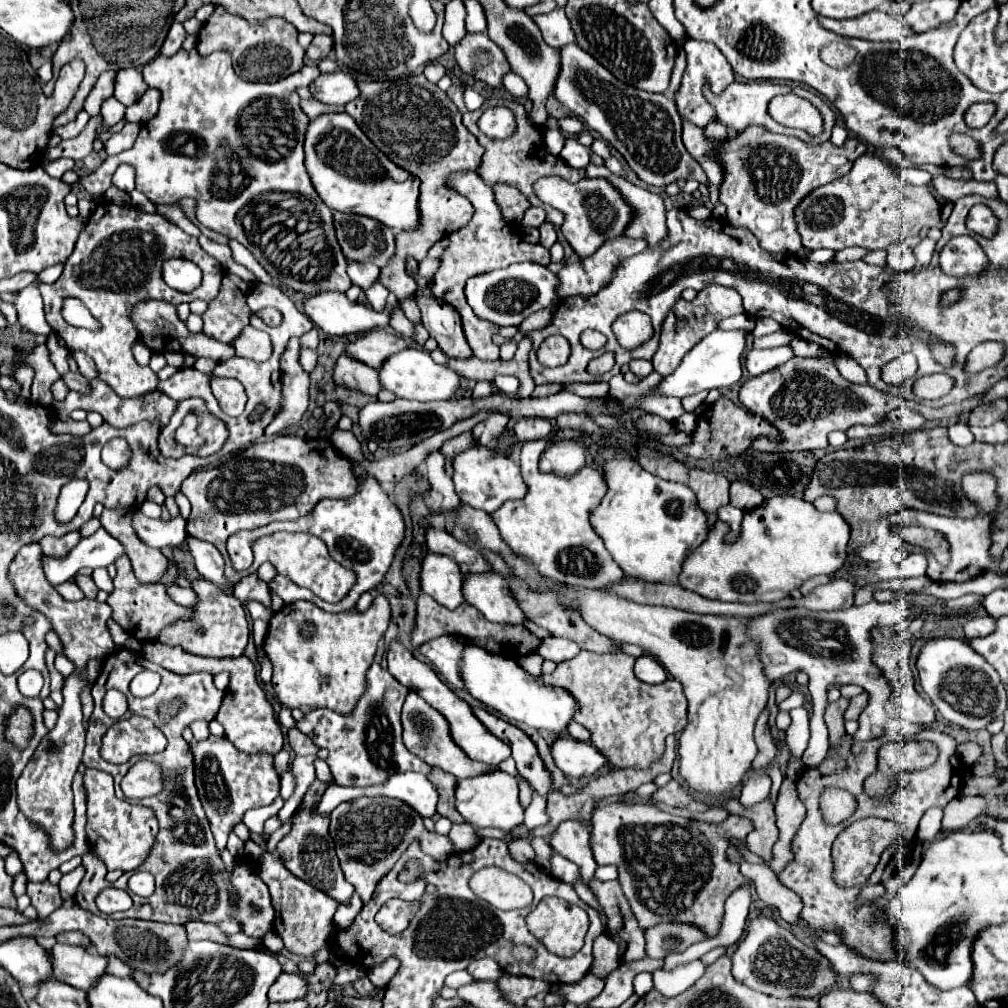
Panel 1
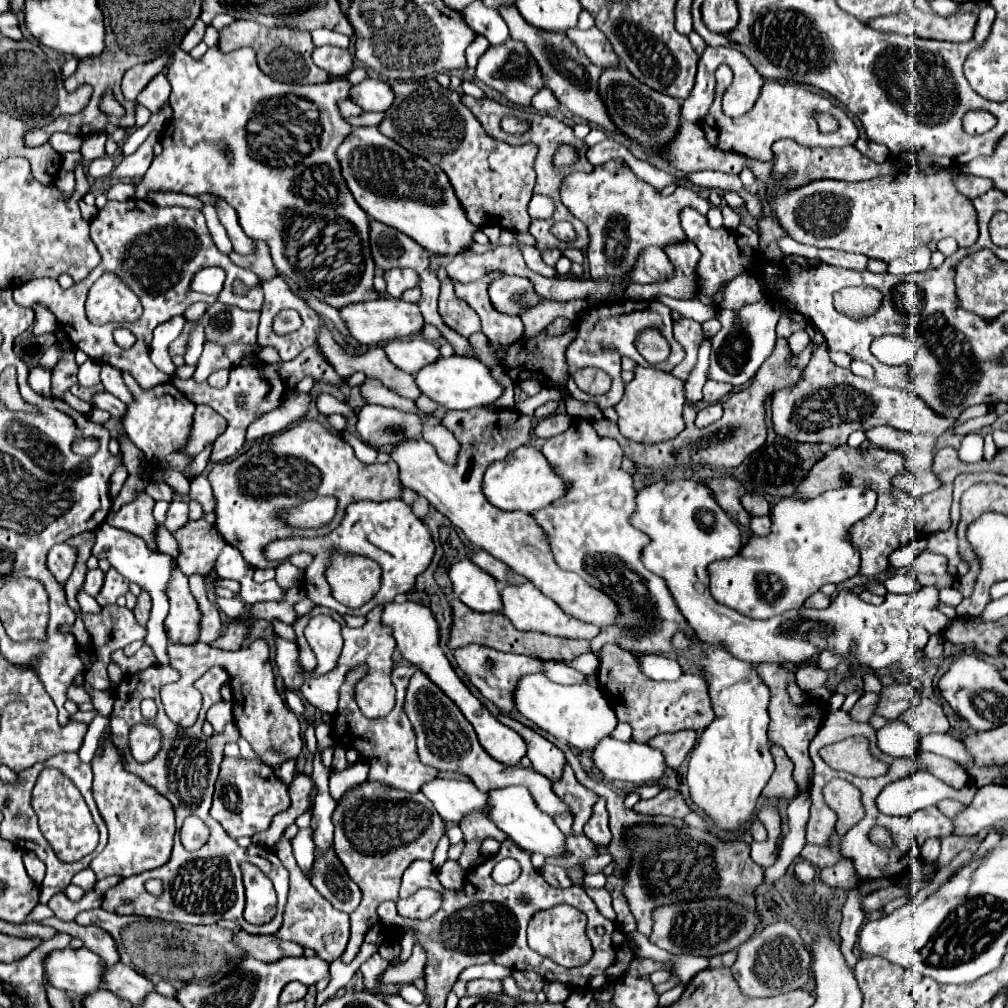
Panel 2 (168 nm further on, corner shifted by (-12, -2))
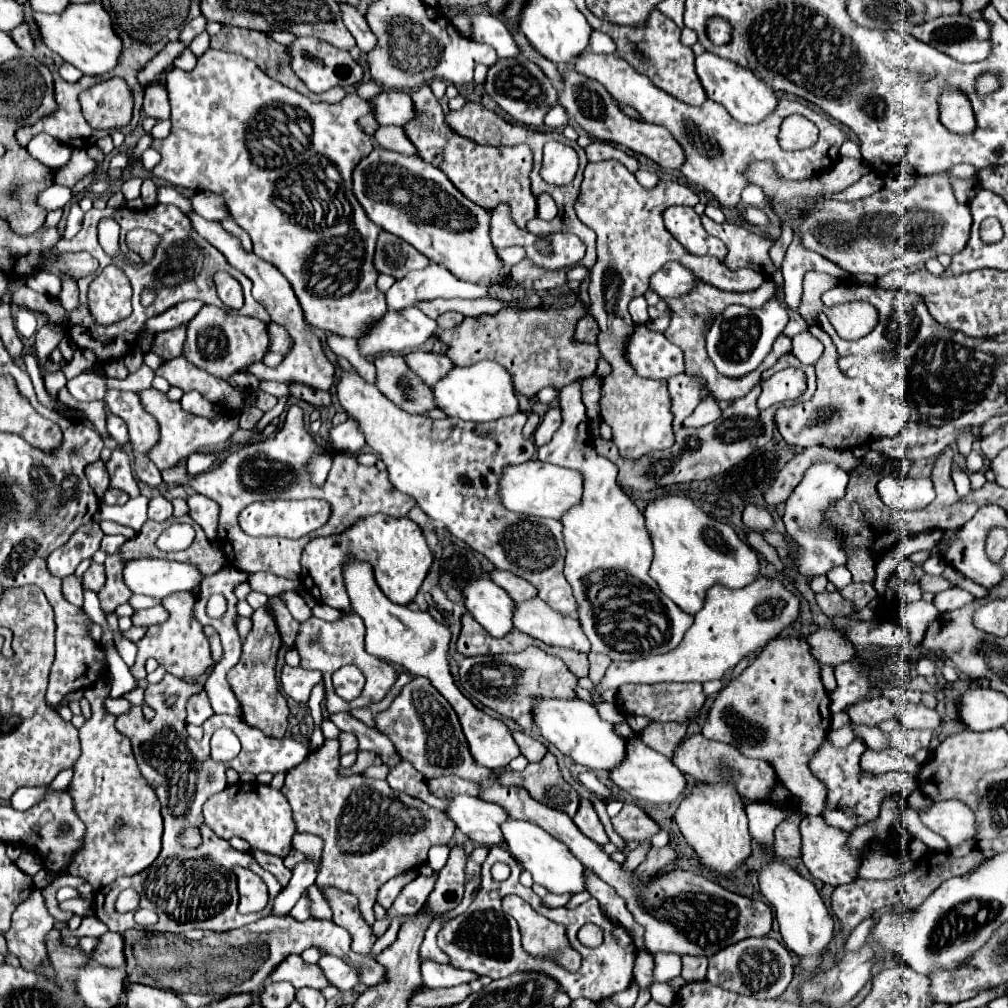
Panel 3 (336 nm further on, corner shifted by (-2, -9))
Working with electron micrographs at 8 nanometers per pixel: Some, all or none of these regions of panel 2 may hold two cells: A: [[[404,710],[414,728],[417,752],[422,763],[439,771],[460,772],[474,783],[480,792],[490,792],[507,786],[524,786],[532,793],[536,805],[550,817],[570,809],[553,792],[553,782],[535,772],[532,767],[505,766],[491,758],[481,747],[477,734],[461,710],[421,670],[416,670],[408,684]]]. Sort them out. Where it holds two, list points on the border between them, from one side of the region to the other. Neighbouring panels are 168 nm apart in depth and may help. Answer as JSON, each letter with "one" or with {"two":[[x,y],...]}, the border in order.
{"A":"one"}

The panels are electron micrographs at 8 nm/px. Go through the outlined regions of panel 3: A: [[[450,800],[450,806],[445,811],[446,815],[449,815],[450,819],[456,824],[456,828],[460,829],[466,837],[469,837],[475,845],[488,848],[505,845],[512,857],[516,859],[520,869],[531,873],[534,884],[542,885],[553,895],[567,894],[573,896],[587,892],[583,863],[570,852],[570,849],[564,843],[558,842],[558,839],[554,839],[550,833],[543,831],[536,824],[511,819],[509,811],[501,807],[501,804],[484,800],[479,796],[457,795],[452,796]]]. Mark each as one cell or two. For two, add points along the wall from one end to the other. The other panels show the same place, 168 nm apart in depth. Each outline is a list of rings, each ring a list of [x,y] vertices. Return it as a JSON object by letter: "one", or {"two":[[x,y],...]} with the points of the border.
{"A":{"two":[[510,819],[500,826],[504,844]]}}

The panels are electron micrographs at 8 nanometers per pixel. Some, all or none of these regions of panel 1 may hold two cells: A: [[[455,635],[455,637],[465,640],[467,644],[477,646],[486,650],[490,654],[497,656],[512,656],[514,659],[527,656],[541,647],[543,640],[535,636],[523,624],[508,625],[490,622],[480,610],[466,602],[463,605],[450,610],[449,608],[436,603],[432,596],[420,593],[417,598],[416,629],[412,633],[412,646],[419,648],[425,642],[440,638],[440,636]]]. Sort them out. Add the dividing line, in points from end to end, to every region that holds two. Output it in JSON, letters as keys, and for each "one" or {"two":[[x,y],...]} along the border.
{"A":"one"}

